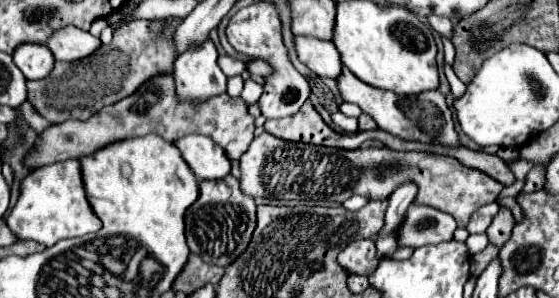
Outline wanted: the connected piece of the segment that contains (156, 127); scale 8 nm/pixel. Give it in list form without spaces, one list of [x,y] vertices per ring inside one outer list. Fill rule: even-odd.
[[[171,75],[165,77],[155,77],[147,83],[143,83],[133,95],[125,97],[123,101],[117,101],[109,107],[103,107],[99,113],[95,113],[87,121],[65,121],[59,125],[47,127],[39,141],[35,143],[35,149],[27,155],[25,163],[29,167],[41,167],[57,161],[67,161],[67,159],[77,159],[91,155],[105,145],[111,145],[115,141],[131,139],[131,137],[143,137],[147,133],[155,133],[163,137],[169,143],[175,143],[179,137],[199,133],[211,137],[217,145],[223,147],[227,157],[239,159],[247,147],[253,141],[253,117],[247,113],[247,105],[243,103],[241,97],[229,97],[227,93],[213,97],[205,103],[199,105],[189,105],[181,103],[175,97],[175,83]]]

